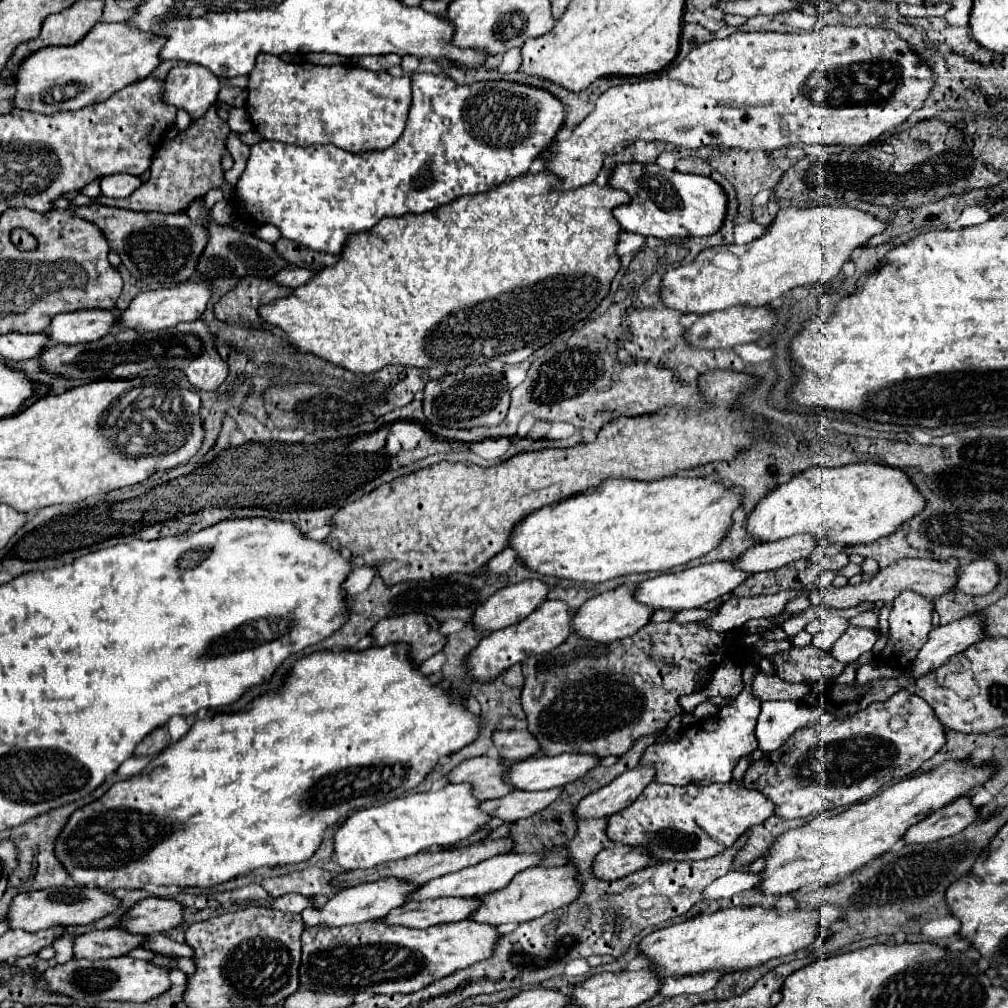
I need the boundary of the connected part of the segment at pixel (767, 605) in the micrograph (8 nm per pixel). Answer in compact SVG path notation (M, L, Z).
M778 592L772 596L756 596L756 598L728 598L722 602L720 612L706 620L712 630L728 632L742 628L748 620L756 618L776 618L782 616L786 610L786 604L794 598L798 598L802 592Z

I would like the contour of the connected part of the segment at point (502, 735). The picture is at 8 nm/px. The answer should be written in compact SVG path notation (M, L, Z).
M498 730L494 732L492 740L500 756L510 762L520 762L540 752L538 740L528 730Z

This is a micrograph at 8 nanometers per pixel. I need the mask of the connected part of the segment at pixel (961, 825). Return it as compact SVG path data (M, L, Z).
M962 796L946 808L936 810L932 816L924 818L916 826L910 826L904 834L904 840L908 844L928 844L946 836L954 836L956 832L968 828L972 820L976 820L976 812L980 812L980 808L974 806L968 796Z

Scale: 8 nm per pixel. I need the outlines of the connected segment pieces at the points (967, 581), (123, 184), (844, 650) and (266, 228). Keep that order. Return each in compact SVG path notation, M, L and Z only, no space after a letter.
M974 560L968 566L960 566L958 576L958 590L970 596L980 596L996 588L996 584L1000 582L1000 568L992 560Z
M112 174L100 178L102 194L108 198L128 198L140 186L142 186L140 176L132 176L132 174Z
M850 626L844 636L832 646L832 656L844 664L852 664L858 660L860 654L870 652L878 642L878 632L872 628L858 628Z
M264 224L258 227L252 235L264 240L265 242L274 244L276 240L280 240L282 236L280 236L279 229L272 224Z

